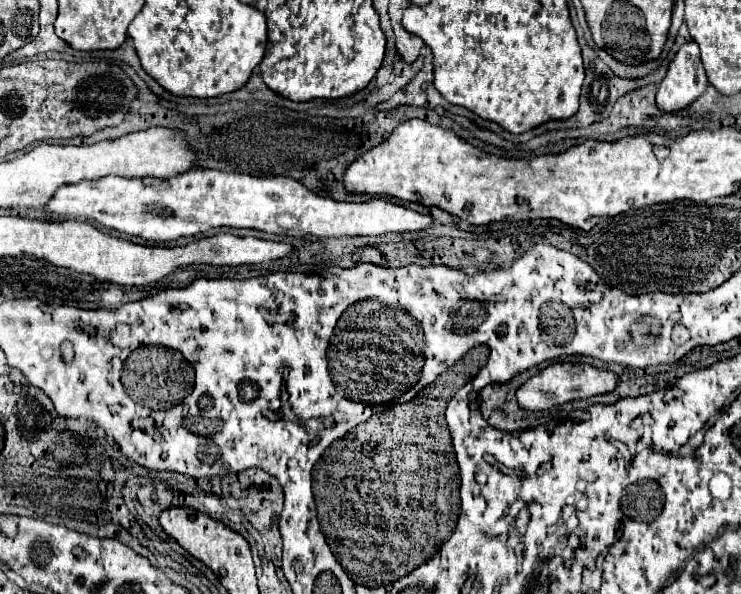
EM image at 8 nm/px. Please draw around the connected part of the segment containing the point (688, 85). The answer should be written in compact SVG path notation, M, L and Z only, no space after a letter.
M685 43L673 57L665 79L657 89L657 107L663 113L679 113L699 99L707 87L697 43Z

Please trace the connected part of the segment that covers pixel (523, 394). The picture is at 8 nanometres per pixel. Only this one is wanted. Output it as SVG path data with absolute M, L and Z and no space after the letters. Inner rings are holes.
M551 363L547 369L537 373L535 377L531 377L517 391L517 401L521 403L521 407L525 407L529 411L543 411L543 409L551 409L555 405L563 405L567 401L589 399L595 395L611 393L617 387L617 381L619 381L619 377L613 371L593 367L587 363Z

